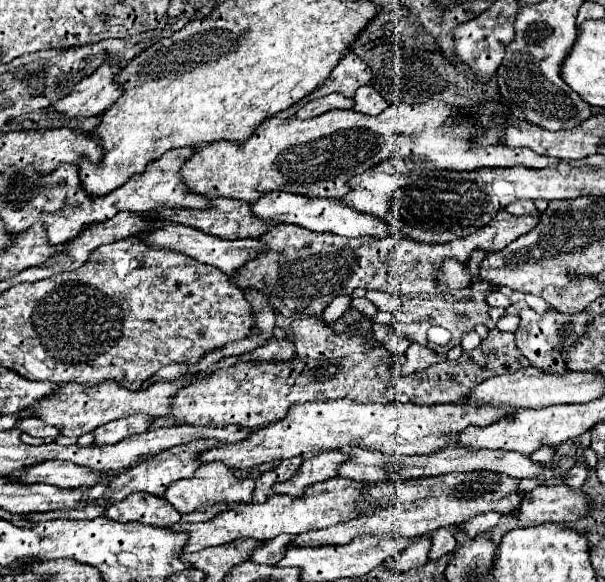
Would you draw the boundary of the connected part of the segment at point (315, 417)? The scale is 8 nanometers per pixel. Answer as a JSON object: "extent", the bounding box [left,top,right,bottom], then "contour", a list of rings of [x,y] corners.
{"extent":[198,399,514,469],"contour":[[[350,399],[338,401],[316,401],[294,405],[286,415],[266,427],[250,431],[250,435],[236,443],[220,443],[198,455],[200,463],[222,461],[230,469],[248,469],[266,461],[290,459],[308,451],[328,451],[340,449],[346,445],[360,445],[370,449],[380,449],[390,455],[424,455],[434,453],[442,447],[454,445],[450,435],[456,435],[468,425],[474,423],[492,423],[502,415],[514,411],[492,411],[492,407],[466,407],[466,403],[450,405],[416,405],[416,403],[372,403],[362,405]]]}

